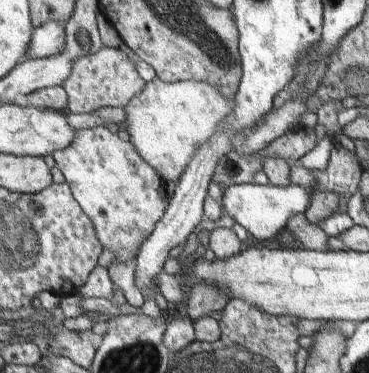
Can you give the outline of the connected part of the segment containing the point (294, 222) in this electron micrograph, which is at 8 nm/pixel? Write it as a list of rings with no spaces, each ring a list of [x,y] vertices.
[[[304,213],[291,215],[285,228],[295,235],[296,243],[303,245],[305,249],[319,252],[329,251],[329,237],[321,227],[315,223],[309,223]]]

